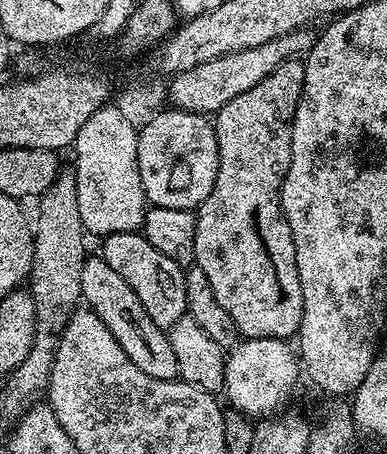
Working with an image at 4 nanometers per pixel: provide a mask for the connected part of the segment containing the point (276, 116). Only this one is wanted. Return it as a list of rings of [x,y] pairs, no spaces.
[[[283,60],[271,74],[261,78],[253,90],[237,94],[233,102],[213,116],[219,165],[209,198],[205,198],[195,212],[194,267],[205,270],[205,278],[209,278],[209,286],[213,286],[213,298],[217,298],[217,302],[221,302],[222,308],[229,313],[229,318],[233,318],[240,337],[249,340],[287,340],[294,337],[299,331],[303,313],[301,278],[297,274],[293,234],[279,207],[279,187],[283,185],[289,170],[291,123],[304,82],[303,60]]]

